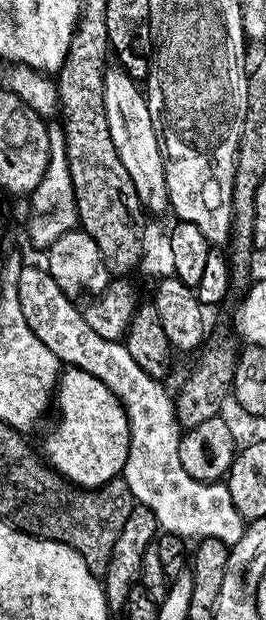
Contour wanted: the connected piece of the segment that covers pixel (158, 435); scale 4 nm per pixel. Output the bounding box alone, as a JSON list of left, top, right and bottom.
[18,263,244,547]

